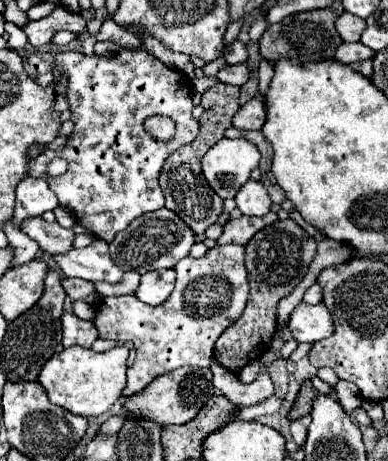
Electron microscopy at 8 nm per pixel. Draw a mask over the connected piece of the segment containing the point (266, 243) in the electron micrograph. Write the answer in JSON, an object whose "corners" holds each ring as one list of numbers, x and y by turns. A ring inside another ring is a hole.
{"corners":[[277,220,275,224,259,230,245,246,245,266,249,272,251,296,247,308,235,324,231,324,215,344,215,358,221,366,237,374,247,362,259,358,269,350,271,338,277,330,275,308,277,302,287,296,307,274,307,268,315,256,317,240,309,236,295,220]]}

